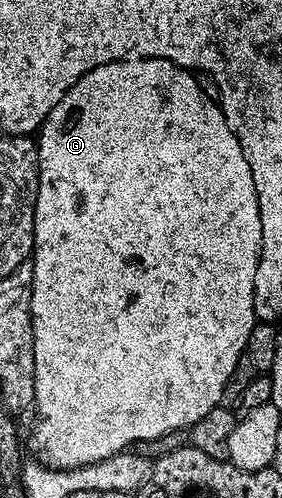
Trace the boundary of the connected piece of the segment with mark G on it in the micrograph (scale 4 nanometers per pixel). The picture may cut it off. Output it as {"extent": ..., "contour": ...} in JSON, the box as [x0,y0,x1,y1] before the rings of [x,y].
{"extent":[30,60,262,468],"contour":[[[117,60],[94,68],[84,78],[80,78],[52,106],[48,118],[42,124],[36,136],[38,146],[38,193],[36,194],[36,210],[34,211],[34,250],[32,263],[32,338],[34,339],[34,353],[36,354],[36,398],[34,408],[38,412],[38,421],[34,424],[34,433],[30,436],[30,448],[34,451],[33,459],[48,468],[83,468],[89,464],[100,462],[104,458],[112,458],[118,452],[127,449],[141,440],[160,440],[171,434],[178,434],[183,430],[193,428],[208,410],[219,407],[224,394],[224,386],[228,378],[232,378],[232,370],[236,370],[236,362],[246,351],[248,334],[252,334],[256,323],[254,315],[254,283],[256,282],[256,266],[258,256],[262,252],[262,231],[260,230],[260,206],[256,198],[256,186],[252,182],[252,170],[248,170],[248,158],[244,158],[244,150],[240,150],[240,142],[236,134],[228,126],[222,113],[221,103],[214,100],[202,88],[194,88],[199,77],[191,69],[181,68],[167,60]]]}

